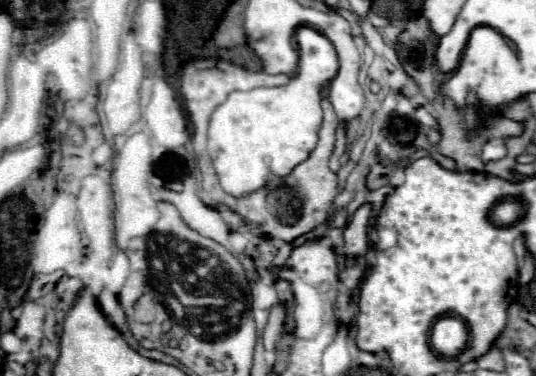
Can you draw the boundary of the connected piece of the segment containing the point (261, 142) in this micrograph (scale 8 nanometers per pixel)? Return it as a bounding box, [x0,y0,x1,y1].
[208,26,338,196]

